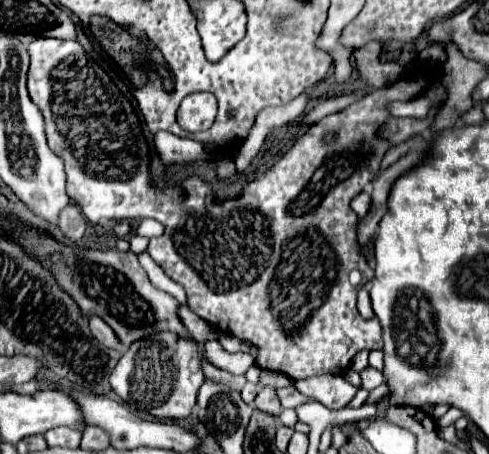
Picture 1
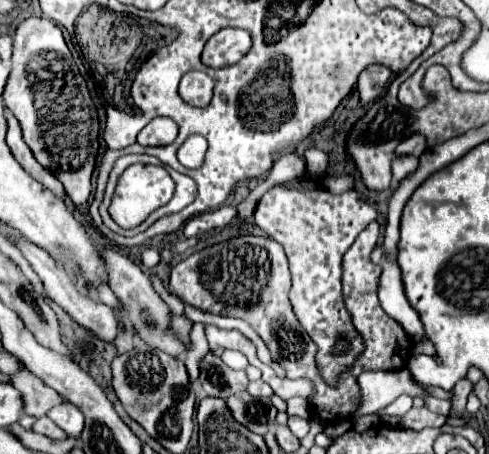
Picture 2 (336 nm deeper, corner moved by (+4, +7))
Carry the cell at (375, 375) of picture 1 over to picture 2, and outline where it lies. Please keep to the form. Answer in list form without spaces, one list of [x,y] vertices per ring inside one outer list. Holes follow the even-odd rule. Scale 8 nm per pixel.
[[[390,370],[390,372],[362,372],[358,376],[360,388],[360,406],[352,418],[374,414],[388,404],[392,404],[400,394],[422,396],[422,392],[414,382],[408,370]]]

